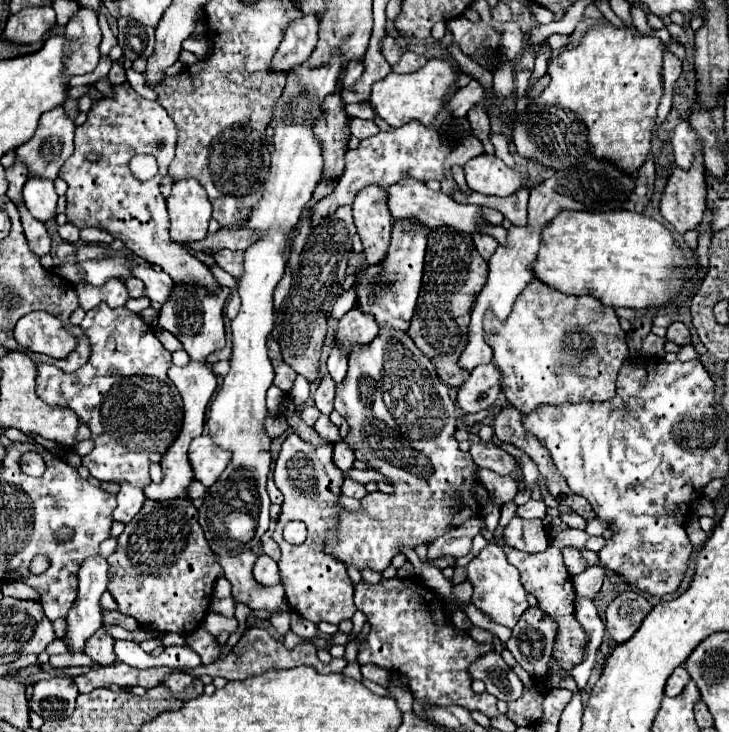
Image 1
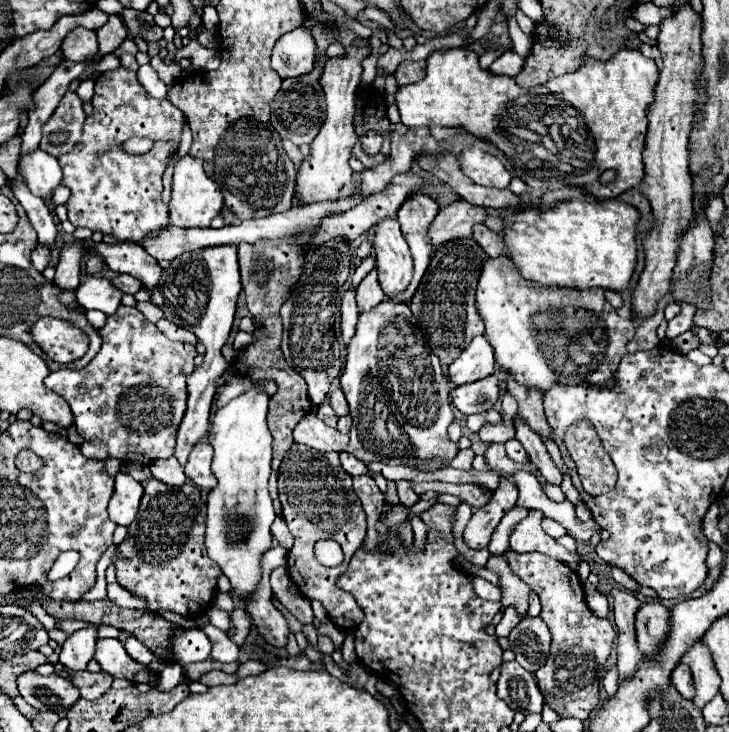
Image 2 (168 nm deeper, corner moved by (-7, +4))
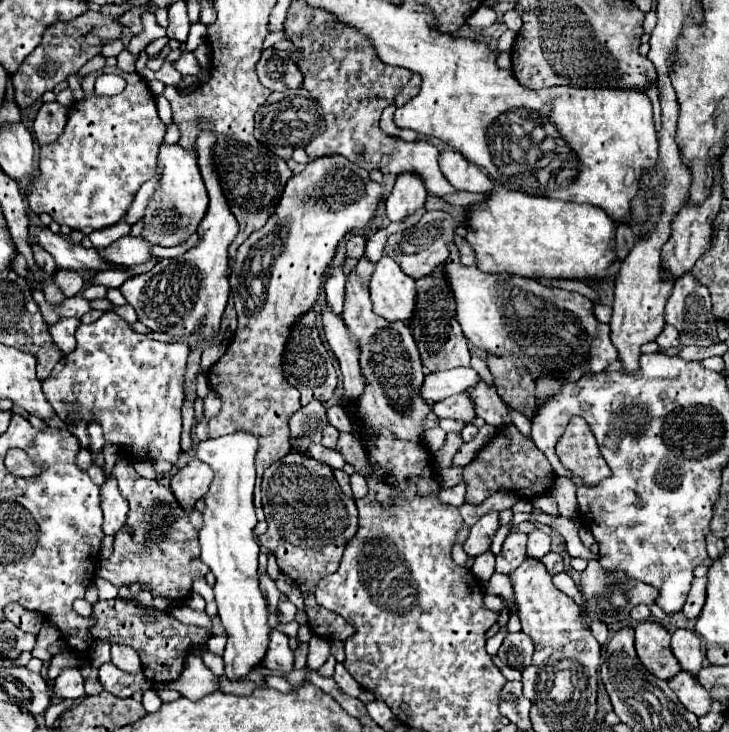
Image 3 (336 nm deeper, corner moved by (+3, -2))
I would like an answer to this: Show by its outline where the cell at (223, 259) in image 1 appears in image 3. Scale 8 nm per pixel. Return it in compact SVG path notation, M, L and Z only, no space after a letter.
M320 156L314 158L306 164L306 168L300 174L294 174L284 192L282 198L270 216L270 220L254 234L248 236L248 240L238 248L232 274L230 274L230 288L232 288L232 298L236 304L238 312L238 330L234 334L234 340L230 342L226 354L210 368L208 380L212 390L222 398L222 410L216 418L210 420L208 432L212 438L230 434L238 428L250 430L256 434L260 448L256 454L256 492L254 492L254 504L256 508L262 506L260 502L260 480L264 470L286 456L292 448L288 444L290 430L288 430L288 420L290 416L300 410L300 394L294 386L290 386L282 374L282 352L284 352L284 342L286 334L290 332L290 326L294 320L308 312L318 298L318 292L322 288L322 276L330 268L338 244L344 240L346 234L350 232L360 232L368 226L368 222L376 216L376 208L384 196L382 186L372 182L366 172L354 172L356 166L352 166L346 158L342 156Z

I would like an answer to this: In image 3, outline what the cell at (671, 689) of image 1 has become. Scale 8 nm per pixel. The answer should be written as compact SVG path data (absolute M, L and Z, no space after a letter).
M684 670L668 680L668 686L676 692L682 706L696 716L704 716L710 710L710 694Z

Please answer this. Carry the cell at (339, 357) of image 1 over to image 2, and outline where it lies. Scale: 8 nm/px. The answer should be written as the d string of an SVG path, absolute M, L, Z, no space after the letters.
M348 288L342 296L340 302L340 312L342 312L342 338L348 342L352 338L352 332L356 330L356 320L358 320L358 306L356 306L356 292L354 288Z

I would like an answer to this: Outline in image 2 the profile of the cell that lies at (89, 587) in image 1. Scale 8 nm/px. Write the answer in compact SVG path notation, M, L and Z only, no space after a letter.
M96 626L70 634L70 638L62 646L60 664L72 672L86 670L88 662L94 656L94 646L96 646Z

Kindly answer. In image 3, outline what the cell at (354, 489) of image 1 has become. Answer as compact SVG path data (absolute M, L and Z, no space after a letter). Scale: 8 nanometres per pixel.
M352 474L350 476L350 486L352 486L352 494L354 494L354 500L358 498L364 498L368 494L368 482L362 474Z

